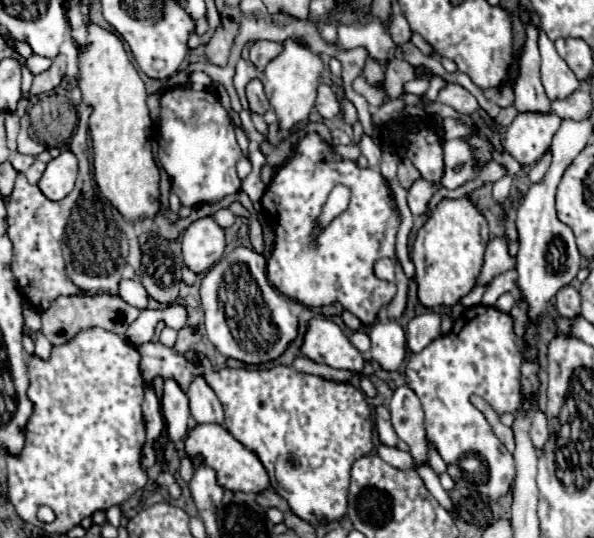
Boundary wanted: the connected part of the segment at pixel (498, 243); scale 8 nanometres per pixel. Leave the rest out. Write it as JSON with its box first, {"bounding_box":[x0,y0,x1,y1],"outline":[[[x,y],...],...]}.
{"bounding_box":[477,238,515,286],"outline":[[[495,238],[487,244],[485,250],[485,262],[481,268],[481,274],[477,276],[477,286],[489,284],[497,274],[507,272],[509,268],[515,268],[515,258],[509,256],[507,252],[507,240],[505,238]]]}

